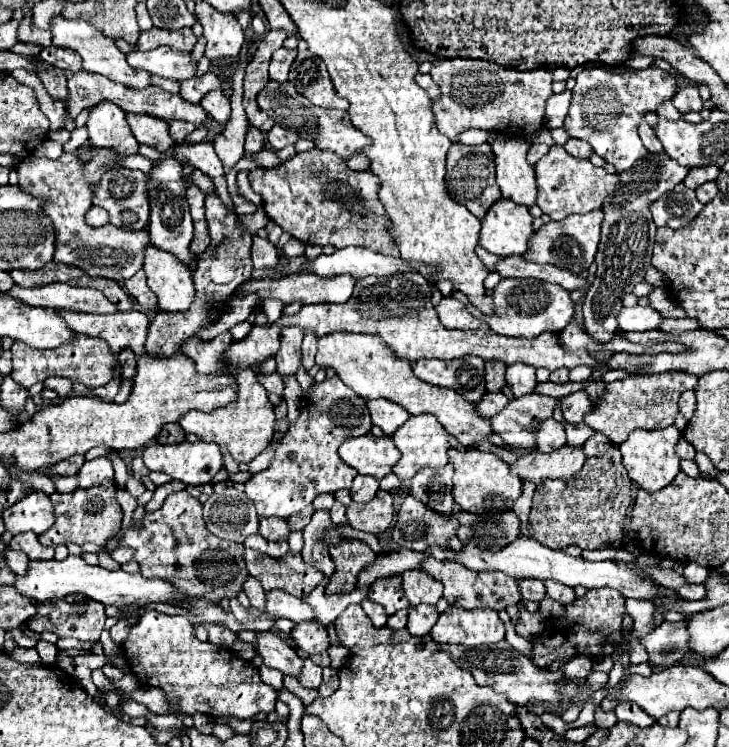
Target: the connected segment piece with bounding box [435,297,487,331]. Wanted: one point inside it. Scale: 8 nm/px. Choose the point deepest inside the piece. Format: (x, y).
(453, 315)

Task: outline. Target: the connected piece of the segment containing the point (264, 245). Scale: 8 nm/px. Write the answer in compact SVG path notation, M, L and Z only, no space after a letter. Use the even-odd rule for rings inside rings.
M253 237L253 247L251 247L251 261L255 269L263 269L263 267L275 267L279 261L277 249L271 241L261 239L261 237Z

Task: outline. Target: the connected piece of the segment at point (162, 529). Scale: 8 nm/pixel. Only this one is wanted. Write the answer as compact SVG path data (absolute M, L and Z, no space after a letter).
M185 489L171 493L159 511L145 515L139 531L129 527L121 539L121 545L135 549L135 561L141 565L143 577L173 581L173 585L177 585L183 593L189 593L189 597L205 597L205 601L213 601L213 605L219 605L221 599L235 599L243 591L243 583L249 577L243 559L245 547L231 543L229 559L223 553L219 557L217 551L221 547L221 539L207 531L203 521L203 505Z

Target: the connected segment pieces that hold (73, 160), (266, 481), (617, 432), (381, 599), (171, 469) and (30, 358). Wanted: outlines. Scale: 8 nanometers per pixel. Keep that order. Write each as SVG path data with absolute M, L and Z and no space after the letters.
M89 147L91 159L81 161L75 153L63 153L59 159L47 159L47 157L35 157L29 155L23 159L23 163L17 167L19 175L19 187L25 193L33 193L41 201L41 207L45 209L47 217L53 223L55 229L55 255L53 261L75 265L83 269L87 275L95 277L109 277L115 281L123 281L131 275L135 275L143 265L143 249L151 243L147 231L125 231L117 233L113 225L105 225L103 229L93 229L85 223L85 213L91 209L93 201L93 189L97 187L97 181L107 171L123 169L119 161L123 155L111 153L111 149L97 149Z
M339 377L313 385L313 391L301 399L301 415L285 433L273 463L245 483L245 495L255 503L257 515L291 517L311 505L319 493L351 489L357 471L341 461L339 445L349 437L367 435L371 427L373 423L363 397L357 397Z
M667 371L657 375L631 375L627 379L609 383L603 401L597 409L585 415L585 423L605 433L615 445L623 443L633 429L665 429L675 423L679 413L679 397L687 389L697 387L699 377L681 371Z
M385 577L381 581L375 581L369 587L367 597L379 605L383 605L383 609L387 611L387 615L397 613L399 609L407 609L409 601L403 593L401 587L401 577Z
M183 441L183 443L177 443L177 445L153 443L153 445L145 447L143 449L143 463L149 471L167 473L167 475L171 475L171 479L183 481L185 485L203 485L203 483L209 483L217 475L217 471L223 465L223 459L221 459L221 449L219 449L217 443Z
M79 335L75 339L75 343L69 343L69 345L59 347L59 349L49 349L49 351L39 351L39 349L27 347L21 341L13 341L11 353L13 353L11 379L15 383L23 385L25 389L29 389L35 383L43 383L51 375L61 375L61 377L71 379L73 383L83 383L89 389L97 389L97 387L103 387L103 385L107 385L111 381L113 367L117 365L117 359L111 353L109 345L105 341L101 341L101 339L91 339L87 335Z

